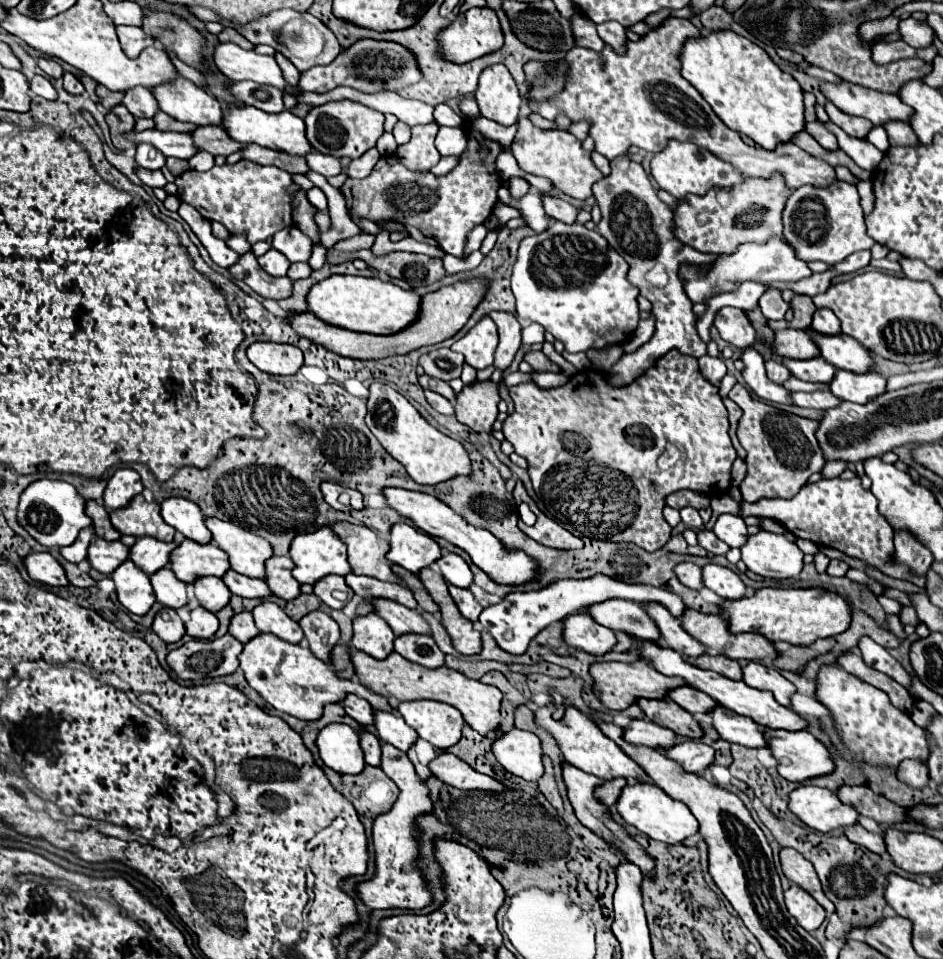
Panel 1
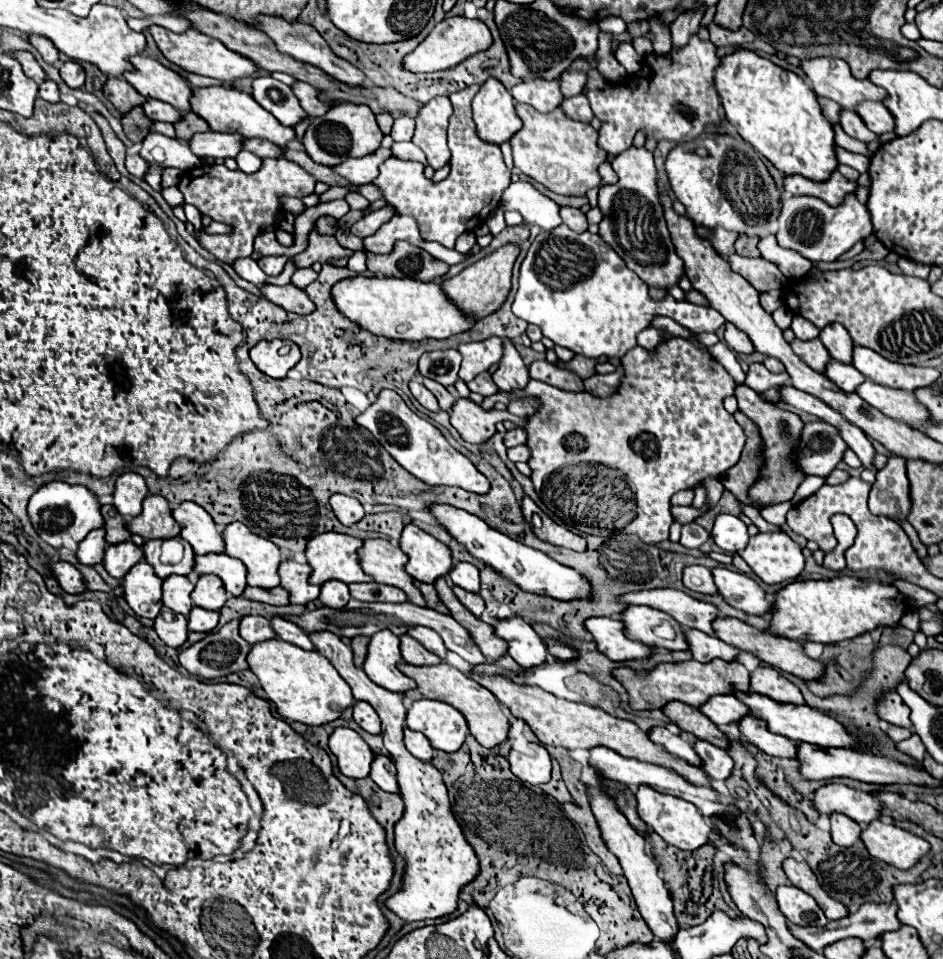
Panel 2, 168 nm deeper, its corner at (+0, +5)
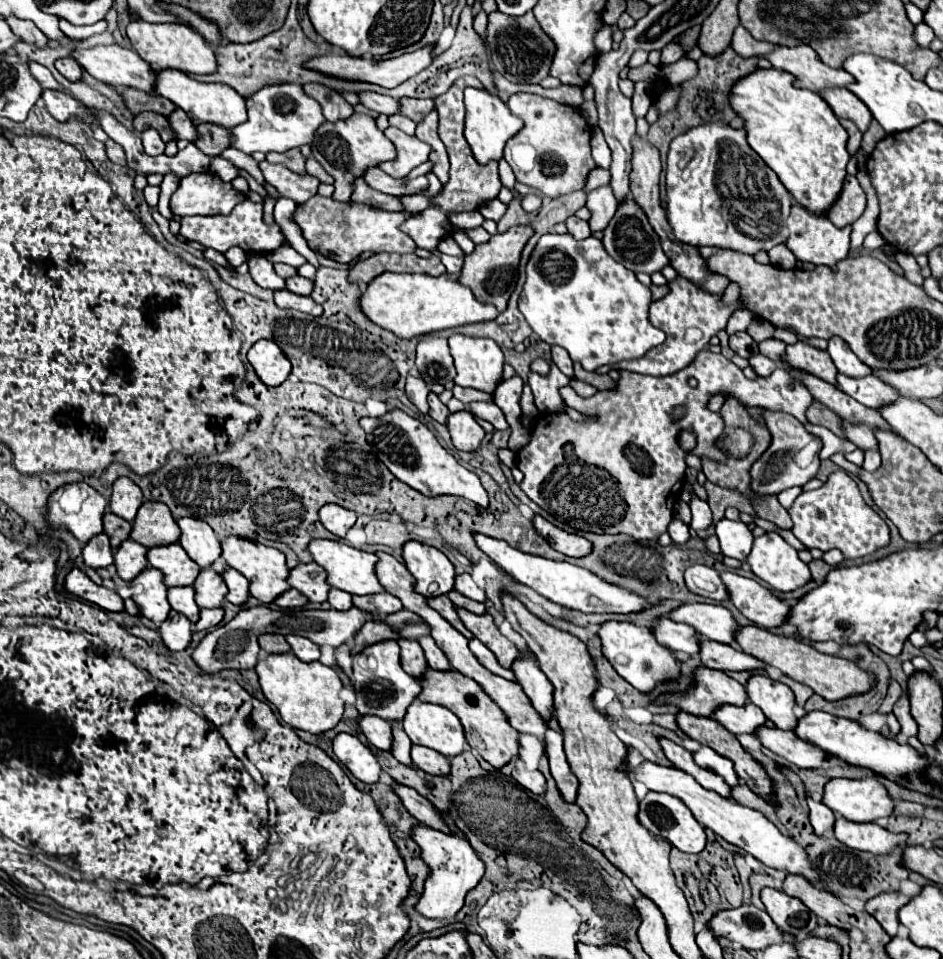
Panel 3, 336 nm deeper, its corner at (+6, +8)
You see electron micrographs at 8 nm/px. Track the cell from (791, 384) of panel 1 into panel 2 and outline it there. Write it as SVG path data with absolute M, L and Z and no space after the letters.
M754 362L754 364L750 364L750 368L748 368L746 384L748 384L752 390L756 390L756 392L762 394L762 392L766 392L766 390L772 388L772 386L790 384L790 377L786 372L782 372L782 374L772 374L772 372L768 372L768 370L764 368L764 364Z

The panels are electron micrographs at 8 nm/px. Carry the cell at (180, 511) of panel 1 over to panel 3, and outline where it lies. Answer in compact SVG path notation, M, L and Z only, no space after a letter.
M182 517L178 521L178 525L182 529L180 545L184 547L184 551L188 553L188 557L196 565L208 567L222 555L220 541L206 521L192 519L192 517Z

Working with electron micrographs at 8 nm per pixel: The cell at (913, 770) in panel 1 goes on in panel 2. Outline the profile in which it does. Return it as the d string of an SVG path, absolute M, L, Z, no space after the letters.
M912 734L908 740L898 742L896 748L898 748L900 752L912 756L916 762L922 762L922 760L924 760L924 754L926 754L926 748L924 748L924 744L922 744L922 740L920 740L918 734Z

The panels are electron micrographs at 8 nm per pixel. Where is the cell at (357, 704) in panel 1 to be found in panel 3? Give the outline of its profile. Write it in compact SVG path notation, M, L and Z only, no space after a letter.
M368 715L366 719L360 717L360 729L370 745L380 751L392 751L392 727L390 723Z

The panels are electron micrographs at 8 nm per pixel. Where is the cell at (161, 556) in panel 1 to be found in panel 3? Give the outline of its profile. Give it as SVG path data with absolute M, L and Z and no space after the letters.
M178 543L148 549L148 561L152 567L164 573L166 587L190 587L200 573L200 567L186 559L186 551L182 551Z

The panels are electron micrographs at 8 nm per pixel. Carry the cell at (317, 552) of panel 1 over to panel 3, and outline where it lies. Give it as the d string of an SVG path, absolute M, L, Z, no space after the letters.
M314 539L308 549L310 549L314 561L328 571L328 579L330 579L332 587L348 591L350 595L376 595L376 593L384 591L384 587L380 585L380 581L376 577L378 555L354 549L354 547L346 545L344 541L328 541L328 539Z

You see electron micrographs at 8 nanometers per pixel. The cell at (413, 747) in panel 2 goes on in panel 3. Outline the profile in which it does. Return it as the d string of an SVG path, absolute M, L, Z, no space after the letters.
M412 747L412 761L418 769L422 769L428 775L438 775L438 777L446 777L450 775L450 759L438 755L436 751L428 749L428 747Z

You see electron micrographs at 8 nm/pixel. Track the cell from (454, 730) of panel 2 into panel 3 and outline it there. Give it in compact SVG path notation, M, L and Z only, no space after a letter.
M416 699L408 707L402 725L414 745L430 747L444 757L456 757L464 751L464 731L450 709Z

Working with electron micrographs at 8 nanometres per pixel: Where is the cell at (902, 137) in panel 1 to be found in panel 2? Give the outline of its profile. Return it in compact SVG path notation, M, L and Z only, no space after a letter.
M864 102L864 106L860 106L860 110L856 110L856 114L860 114L860 118L864 118L866 126L874 132L874 134L884 134L884 132L894 132L894 116L890 114L890 110L880 104L880 102Z

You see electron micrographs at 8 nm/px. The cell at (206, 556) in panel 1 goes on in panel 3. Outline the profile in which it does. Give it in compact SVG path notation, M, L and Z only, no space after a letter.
M226 569L222 573L222 577L226 579L226 585L228 585L226 601L230 601L232 605L244 605L248 601L248 597L250 597L248 579L244 575L238 575L238 571L234 571L234 569Z

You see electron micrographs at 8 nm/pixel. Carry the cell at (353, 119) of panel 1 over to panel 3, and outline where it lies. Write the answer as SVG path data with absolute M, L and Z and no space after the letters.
M354 113L350 119L344 119L342 123L330 123L326 121L318 131L312 145L314 159L334 177L334 199L336 201L350 201L350 195L354 191L354 181L366 173L368 167L378 167L384 161L396 159L396 147L392 141L378 131L376 121L370 115Z

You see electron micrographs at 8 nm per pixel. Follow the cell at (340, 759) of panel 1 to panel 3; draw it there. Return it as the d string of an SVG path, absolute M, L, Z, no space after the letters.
M338 733L334 739L334 755L362 783L376 783L380 765L374 753L354 735Z

